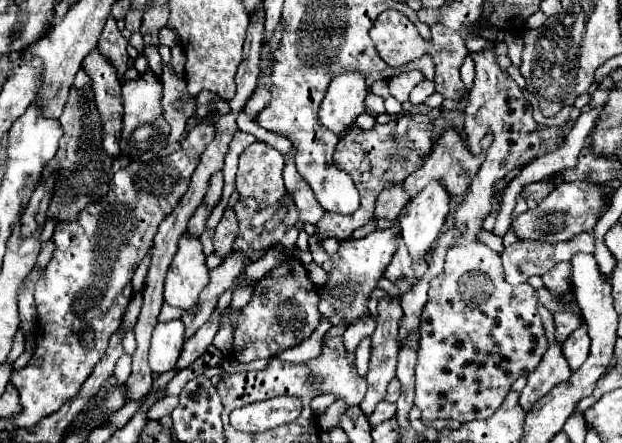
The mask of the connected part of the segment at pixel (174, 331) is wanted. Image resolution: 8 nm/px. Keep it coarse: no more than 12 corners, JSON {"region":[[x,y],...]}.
{"region":[[180,319],[156,323],[150,367],[154,373],[174,369],[184,343]]}

